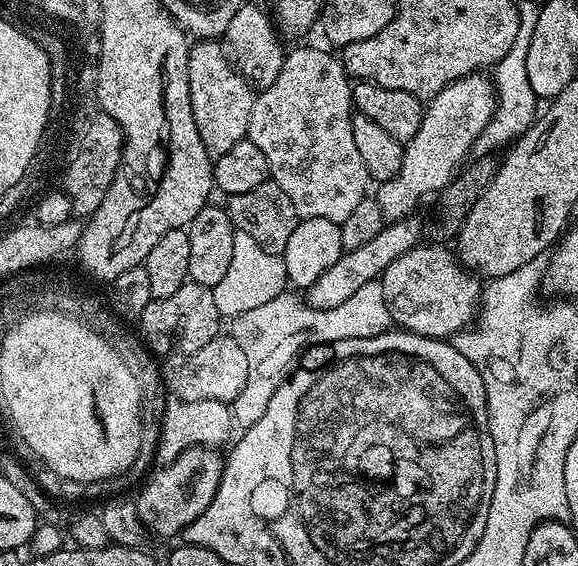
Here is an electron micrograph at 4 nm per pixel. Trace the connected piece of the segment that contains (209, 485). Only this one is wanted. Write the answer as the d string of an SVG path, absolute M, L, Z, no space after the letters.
M195 446L175 461L158 467L158 471L146 479L143 490L135 498L136 515L141 518L143 526L159 536L176 537L182 533L185 526L192 524L208 509L223 477L224 463L222 453L214 447Z

